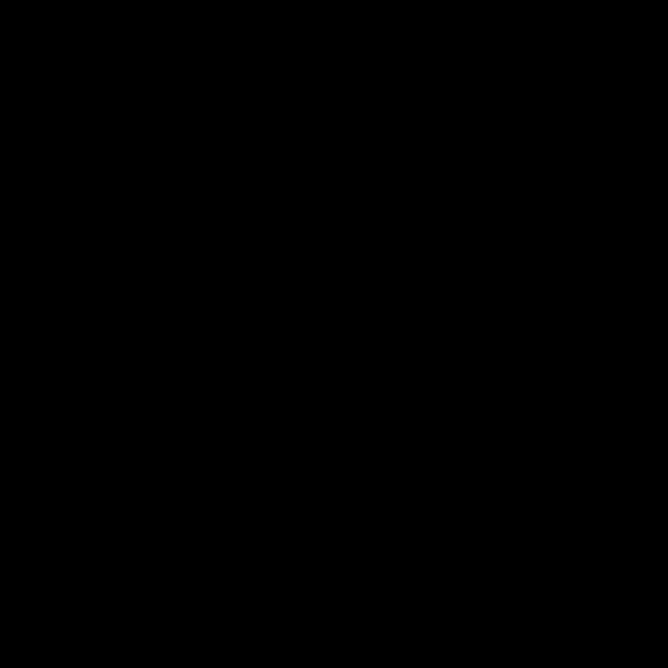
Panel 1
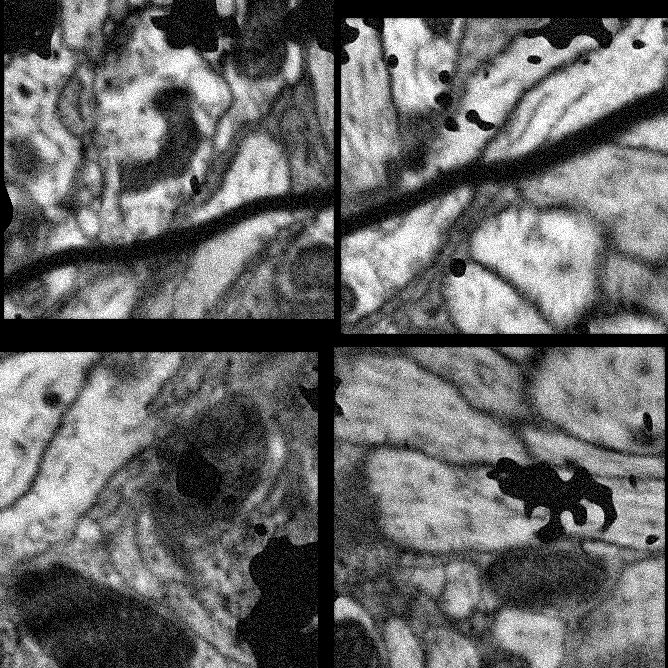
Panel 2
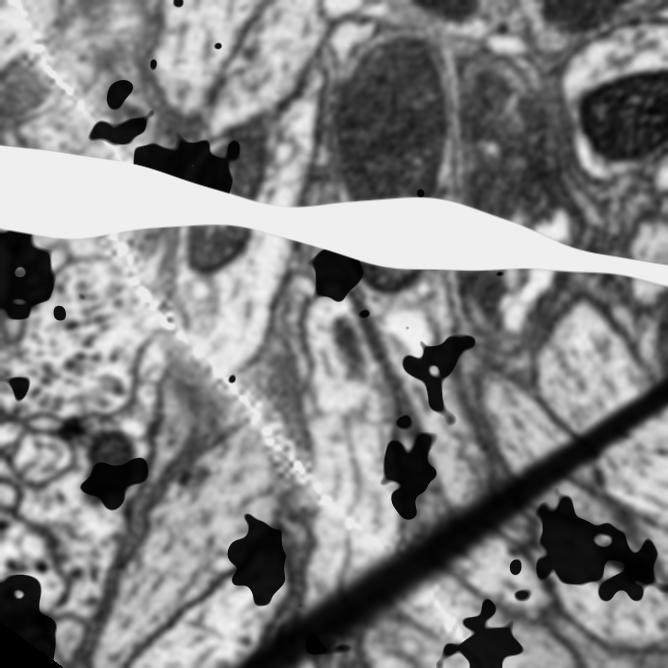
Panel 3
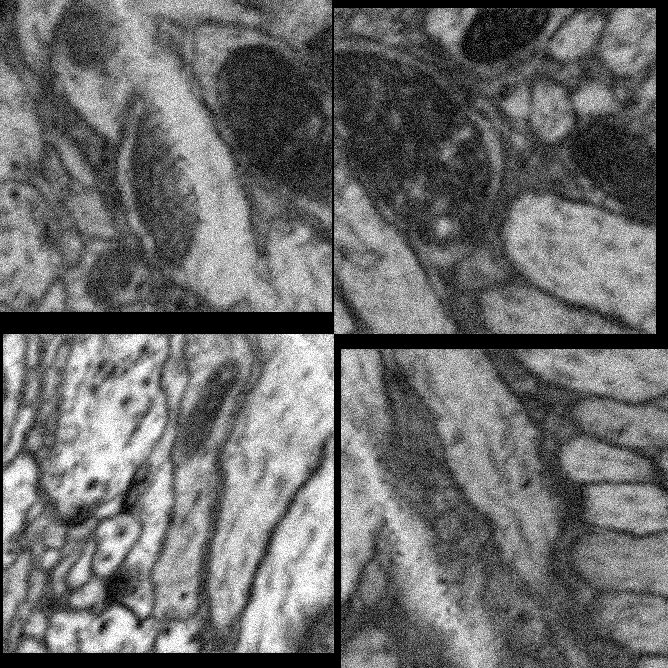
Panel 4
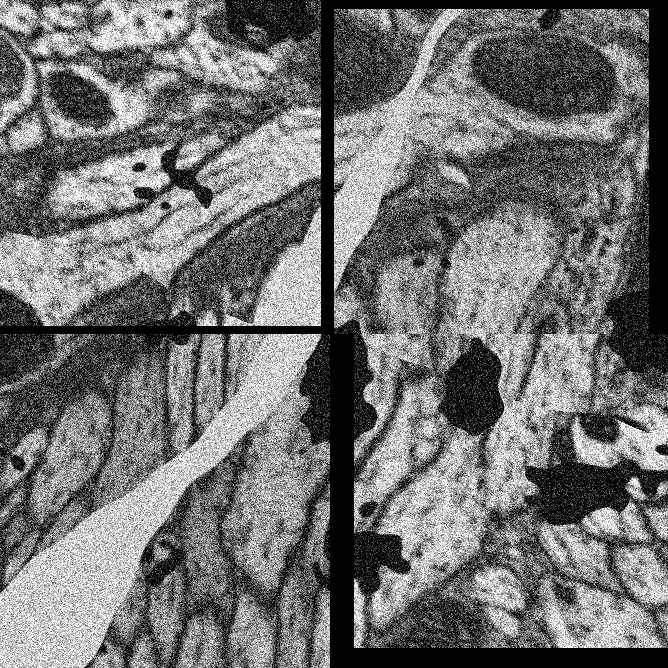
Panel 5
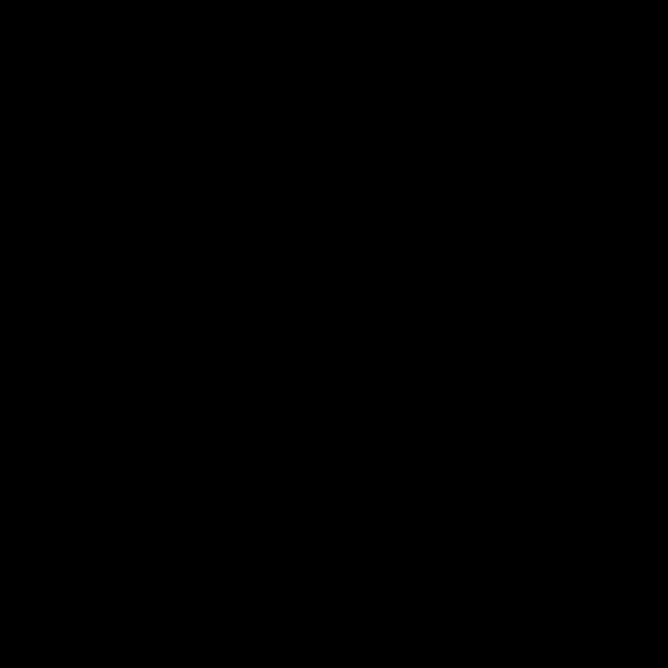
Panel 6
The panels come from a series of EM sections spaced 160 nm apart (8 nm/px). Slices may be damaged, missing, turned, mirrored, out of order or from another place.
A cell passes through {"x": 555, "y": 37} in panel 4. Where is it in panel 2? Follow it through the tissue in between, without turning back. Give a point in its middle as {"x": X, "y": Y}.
{"x": 406, "y": 664}

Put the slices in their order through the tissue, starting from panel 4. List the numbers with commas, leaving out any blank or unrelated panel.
4, 3, 2, 5

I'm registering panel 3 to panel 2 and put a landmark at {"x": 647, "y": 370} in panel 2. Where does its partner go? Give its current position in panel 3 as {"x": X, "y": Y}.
{"x": 587, "y": 593}

